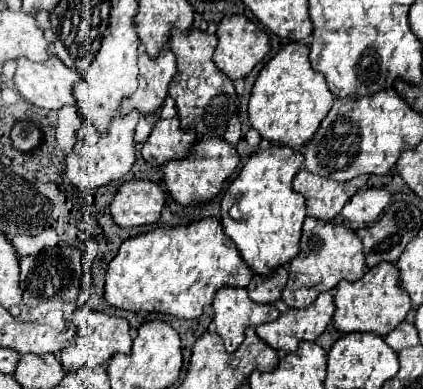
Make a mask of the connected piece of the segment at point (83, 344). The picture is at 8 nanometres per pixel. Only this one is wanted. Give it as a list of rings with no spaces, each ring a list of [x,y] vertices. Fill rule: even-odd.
[[[94,310],[90,314],[90,318],[86,320],[86,324],[76,334],[74,342],[66,350],[60,352],[62,366],[68,368],[68,370],[78,370],[82,366],[94,368],[98,364],[104,364],[116,352],[128,354],[130,352],[130,346],[132,346],[132,338],[130,338],[130,332],[128,330],[130,330],[130,326],[128,326],[128,320],[126,318],[120,318],[120,316],[114,316],[114,314],[106,314],[106,312]]]

